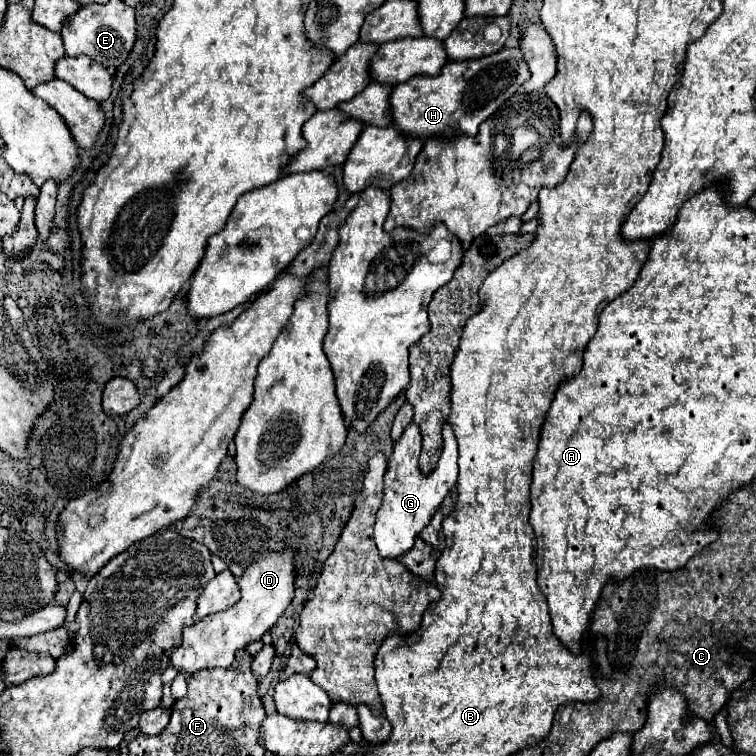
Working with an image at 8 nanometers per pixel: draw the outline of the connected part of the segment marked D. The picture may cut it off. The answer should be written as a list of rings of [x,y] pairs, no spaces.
[[[293,550],[271,552],[251,564],[239,580],[241,600],[233,608],[211,614],[191,626],[183,626],[183,642],[169,652],[171,666],[185,678],[191,678],[195,672],[201,672],[205,668],[229,666],[235,660],[235,652],[243,650],[249,642],[261,640],[261,636],[273,628],[277,618],[291,604],[293,580]]]

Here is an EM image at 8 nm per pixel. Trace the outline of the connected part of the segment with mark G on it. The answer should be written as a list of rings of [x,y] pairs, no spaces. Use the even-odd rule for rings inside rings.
[[[449,422],[443,426],[443,452],[435,470],[427,476],[419,470],[419,456],[422,447],[422,436],[417,425],[409,424],[403,436],[395,442],[389,466],[383,478],[383,504],[375,520],[375,542],[383,558],[399,558],[413,546],[415,536],[429,524],[435,510],[441,506],[447,492],[457,482],[457,440]]]

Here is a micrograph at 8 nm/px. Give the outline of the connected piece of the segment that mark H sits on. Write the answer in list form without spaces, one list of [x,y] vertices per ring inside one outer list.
[[[503,48],[495,56],[483,60],[447,62],[437,76],[415,76],[407,84],[393,88],[389,102],[393,126],[403,134],[425,142],[437,138],[443,142],[455,136],[475,136],[479,126],[529,78],[529,68],[517,48]]]

